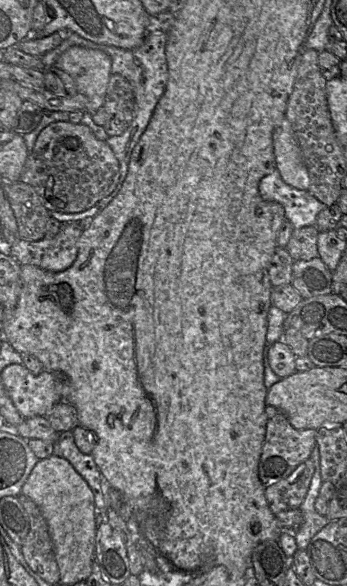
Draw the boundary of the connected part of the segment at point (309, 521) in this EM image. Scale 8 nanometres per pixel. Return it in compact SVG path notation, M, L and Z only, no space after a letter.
M317 444L313 448L309 458L314 463L314 473L305 499L299 507L302 514L302 523L294 532L297 547L301 550L305 550L311 539L329 522L326 516L320 515L315 510L315 500L319 495L323 482L321 478L319 447Z

